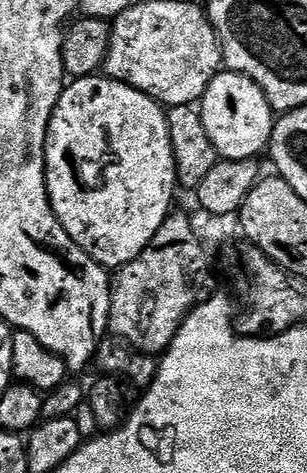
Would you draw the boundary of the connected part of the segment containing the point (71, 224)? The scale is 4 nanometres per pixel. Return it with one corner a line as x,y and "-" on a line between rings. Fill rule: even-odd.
105,74
79,76
71,79
62,89
62,96
58,99
56,110
50,119
50,129
46,139
46,185
50,195
50,205
59,222
68,230
68,234
75,240
96,263
102,264
108,270
123,268
128,262
136,259
146,248
153,245
158,237
160,226
170,215
174,192
178,190
178,165
172,148
171,130
167,122
165,107
138,89
125,84
123,81
113,80

